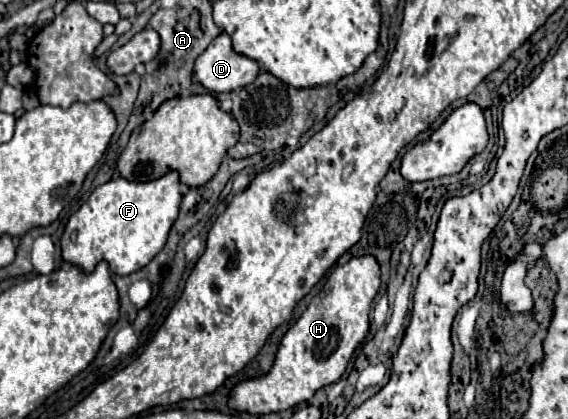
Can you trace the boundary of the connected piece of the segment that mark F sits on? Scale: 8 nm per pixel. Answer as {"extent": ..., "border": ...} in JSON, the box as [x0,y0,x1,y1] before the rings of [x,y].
{"extent":[62,172,180,276],"border":[[[176,172],[144,184],[118,176],[98,186],[66,224],[62,234],[64,262],[82,268],[86,274],[94,272],[100,260],[106,260],[110,270],[120,276],[144,268],[164,248],[170,226],[178,216],[180,200],[180,180]]]}

